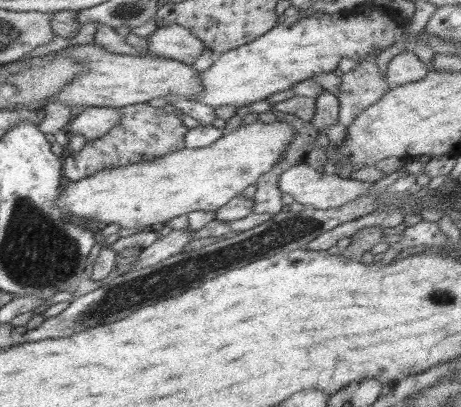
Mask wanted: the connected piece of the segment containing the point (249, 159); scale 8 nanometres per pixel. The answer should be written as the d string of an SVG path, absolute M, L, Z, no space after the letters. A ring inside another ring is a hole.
M285 122L273 124L242 124L237 130L223 134L213 145L205 148L184 148L175 153L145 161L118 167L117 169L101 170L78 182L67 181L61 186L59 199L55 208L69 217L90 219L101 226L119 224L121 228L159 228L175 216L188 214L191 211L217 211L233 198L240 196L249 186L255 185L263 174L267 174L277 165L281 155L295 142L296 130Z

